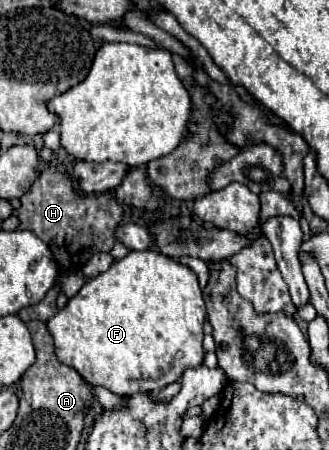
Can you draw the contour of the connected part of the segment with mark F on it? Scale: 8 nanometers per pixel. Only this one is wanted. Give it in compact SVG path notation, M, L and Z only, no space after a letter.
M130 251L108 271L88 279L78 295L50 317L46 325L54 337L56 357L60 363L74 367L92 385L106 387L120 397L132 397L136 393L160 391L178 381L182 371L198 367L198 363L204 361L204 315L206 307L202 301L202 289L198 277L188 267L158 251Z

